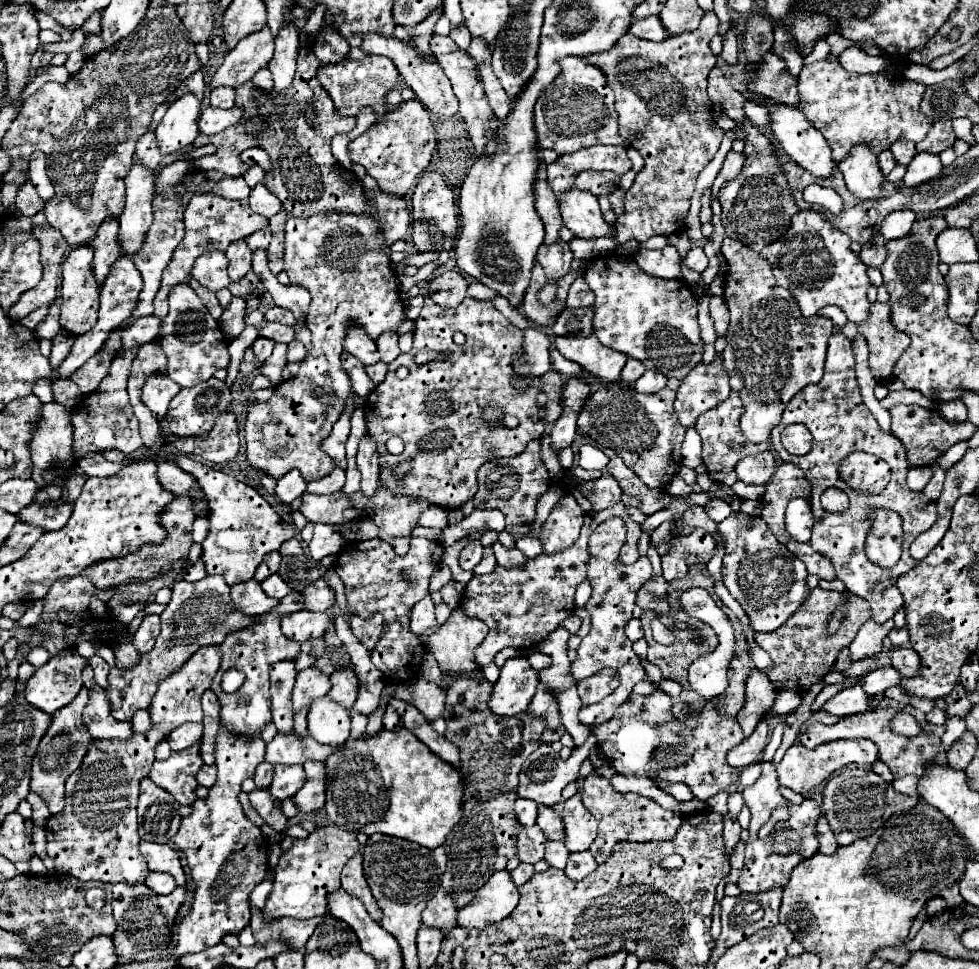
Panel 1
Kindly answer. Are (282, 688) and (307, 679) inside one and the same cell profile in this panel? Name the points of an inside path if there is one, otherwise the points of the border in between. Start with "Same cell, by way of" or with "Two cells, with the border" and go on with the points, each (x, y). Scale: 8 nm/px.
Two cells, with the border (293, 731), (294, 711), (292, 694), (296, 683), (297, 675), (299, 673)

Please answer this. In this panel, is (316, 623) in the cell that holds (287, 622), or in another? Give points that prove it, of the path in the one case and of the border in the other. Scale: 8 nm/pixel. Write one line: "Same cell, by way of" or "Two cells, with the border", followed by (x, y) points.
Same cell, by way of (297, 629)

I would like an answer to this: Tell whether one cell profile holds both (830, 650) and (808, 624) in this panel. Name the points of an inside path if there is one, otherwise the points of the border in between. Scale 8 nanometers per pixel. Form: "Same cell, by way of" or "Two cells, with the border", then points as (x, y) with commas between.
Same cell, by way of (818, 626), (809, 623)

